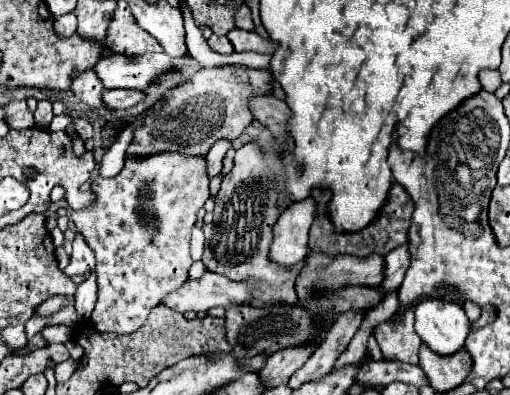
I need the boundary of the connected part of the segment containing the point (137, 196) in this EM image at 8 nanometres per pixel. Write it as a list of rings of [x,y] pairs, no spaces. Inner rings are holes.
[[[175,152],[151,154],[151,158],[137,158],[135,162],[127,158],[123,170],[117,176],[113,178],[97,176],[93,180],[91,190],[97,194],[95,206],[71,212],[77,230],[91,246],[97,260],[95,270],[97,270],[99,298],[91,314],[91,324],[101,332],[133,334],[145,324],[151,310],[159,306],[167,294],[179,290],[179,286],[183,286],[183,282],[189,280],[189,268],[193,264],[189,252],[191,230],[195,228],[197,212],[211,198],[207,158],[175,154]]]

